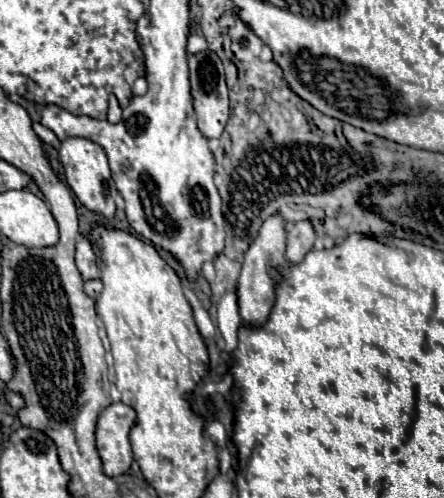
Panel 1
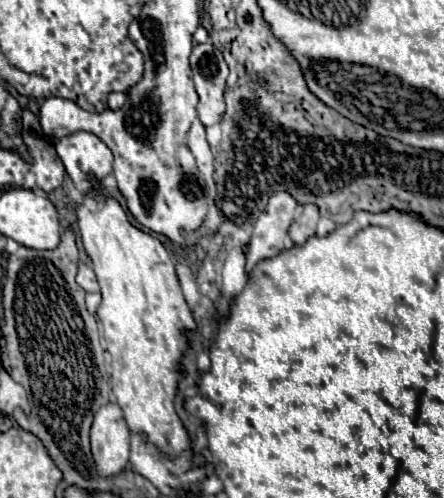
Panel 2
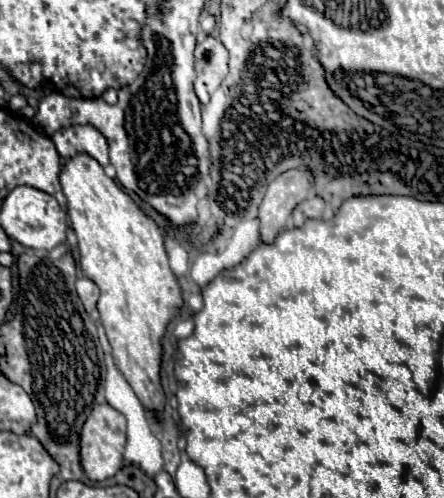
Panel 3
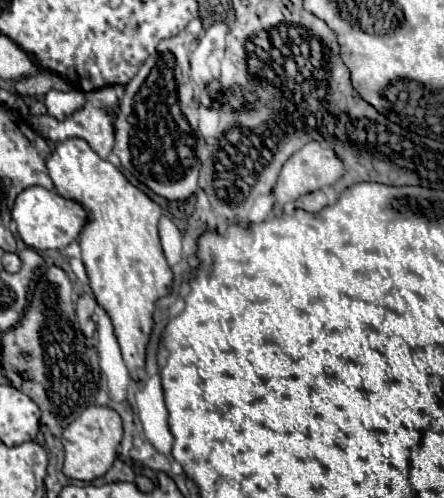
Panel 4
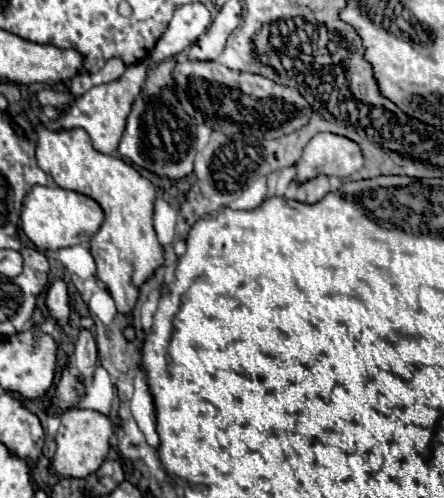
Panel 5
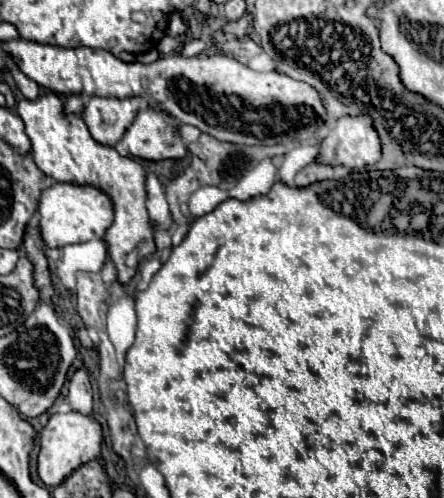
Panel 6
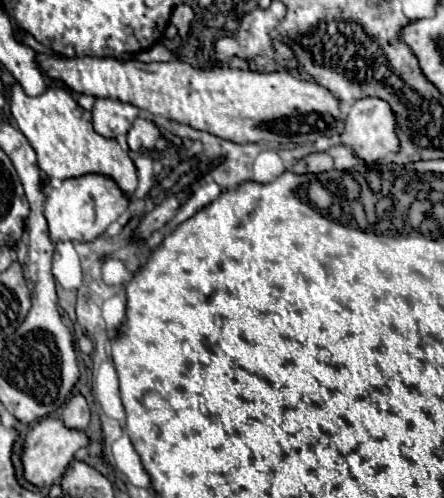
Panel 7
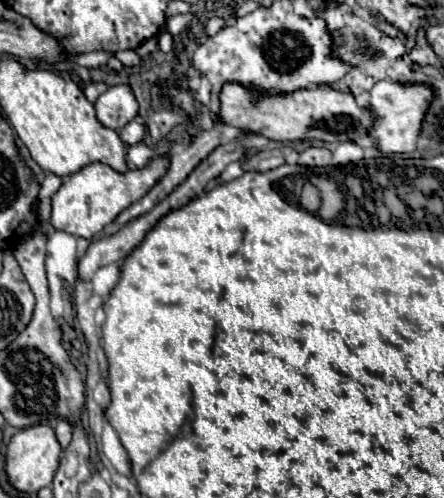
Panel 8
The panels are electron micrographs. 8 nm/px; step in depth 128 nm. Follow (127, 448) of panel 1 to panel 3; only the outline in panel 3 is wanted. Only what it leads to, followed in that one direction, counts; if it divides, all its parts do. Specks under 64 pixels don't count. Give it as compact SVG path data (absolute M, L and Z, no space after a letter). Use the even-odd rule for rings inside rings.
M110 404L96 406L92 414L88 416L84 428L82 428L82 444L80 444L80 458L84 464L84 472L90 480L102 482L106 478L112 478L124 460L124 448L126 448L126 420L124 414L112 408Z

